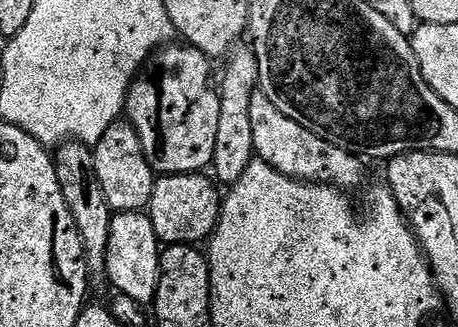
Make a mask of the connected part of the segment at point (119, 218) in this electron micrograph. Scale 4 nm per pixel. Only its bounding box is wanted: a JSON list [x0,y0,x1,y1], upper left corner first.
[105,212,161,306]

